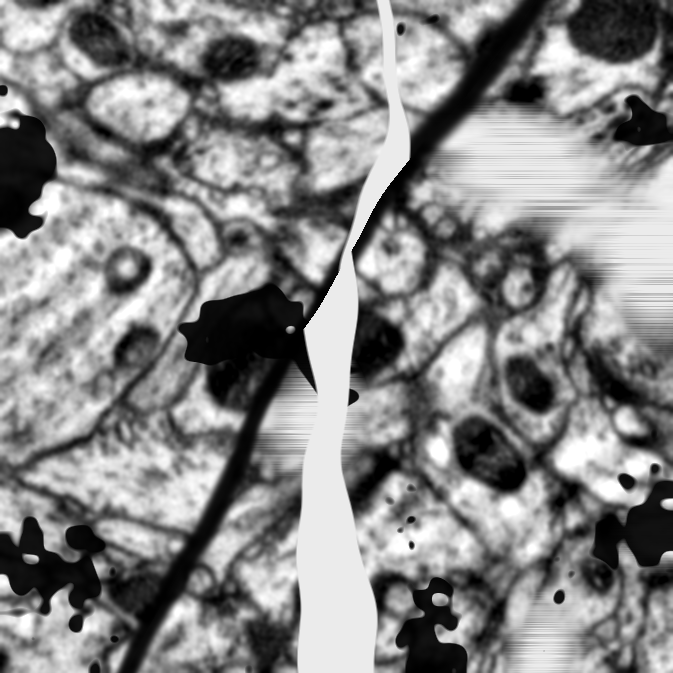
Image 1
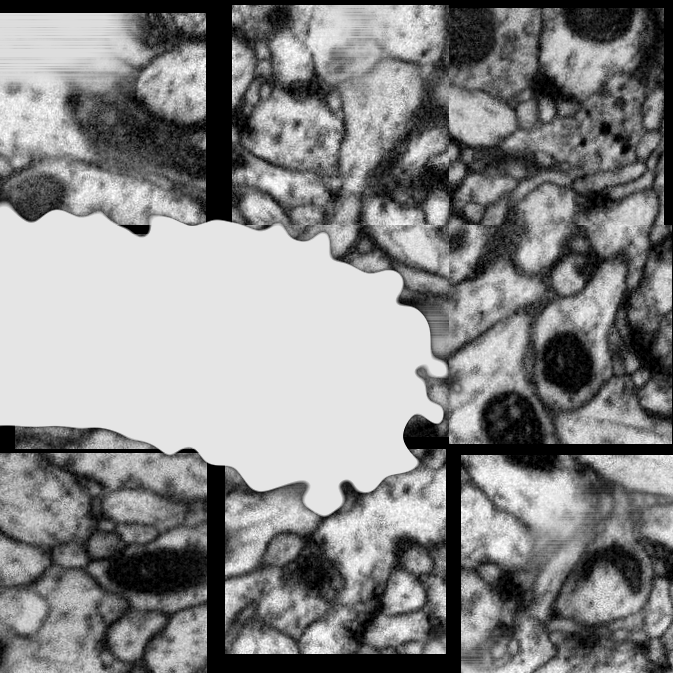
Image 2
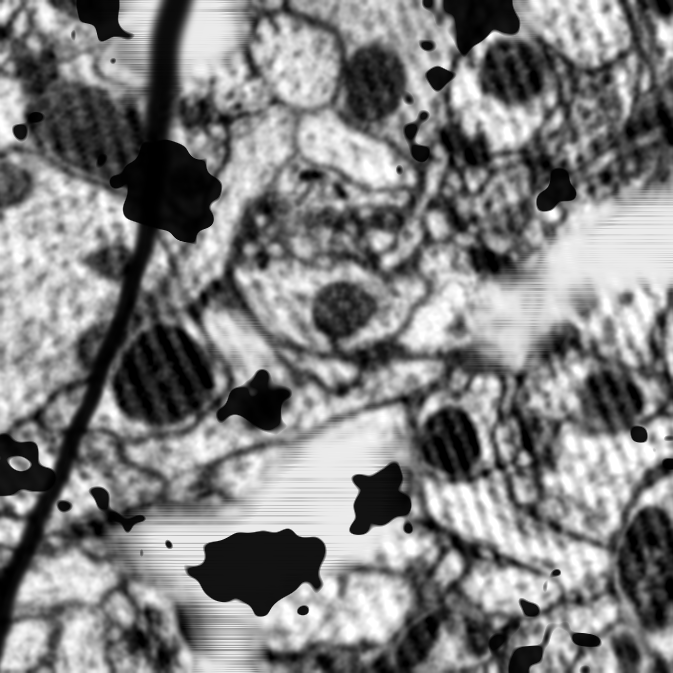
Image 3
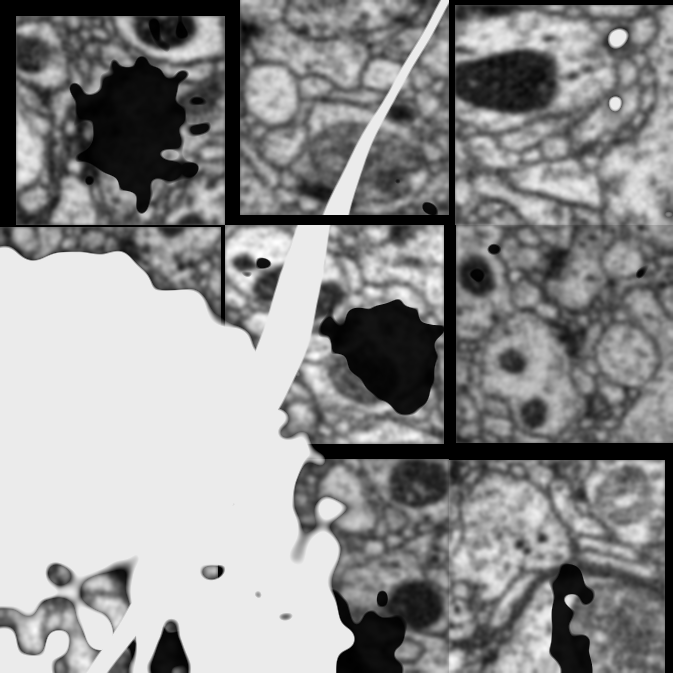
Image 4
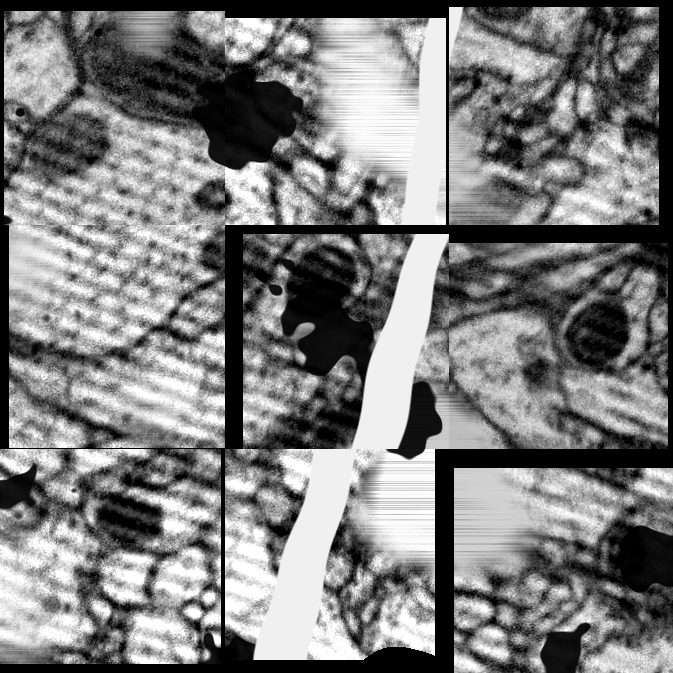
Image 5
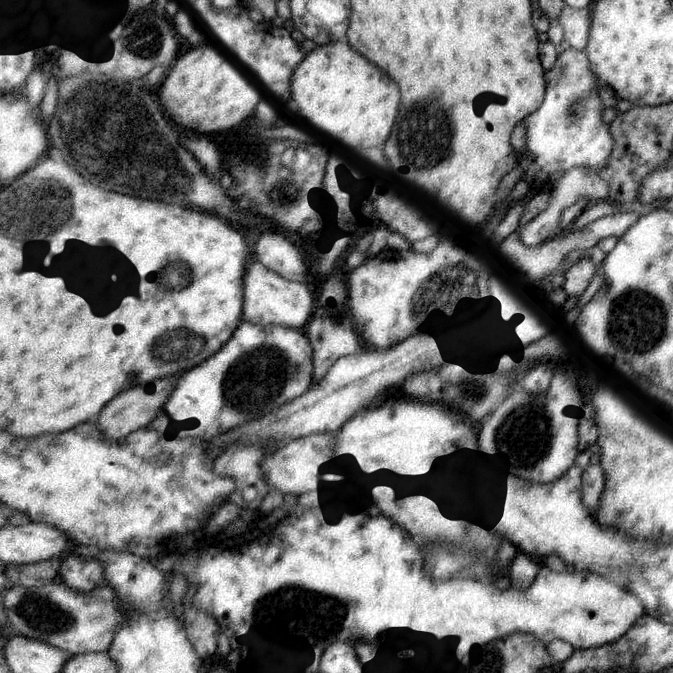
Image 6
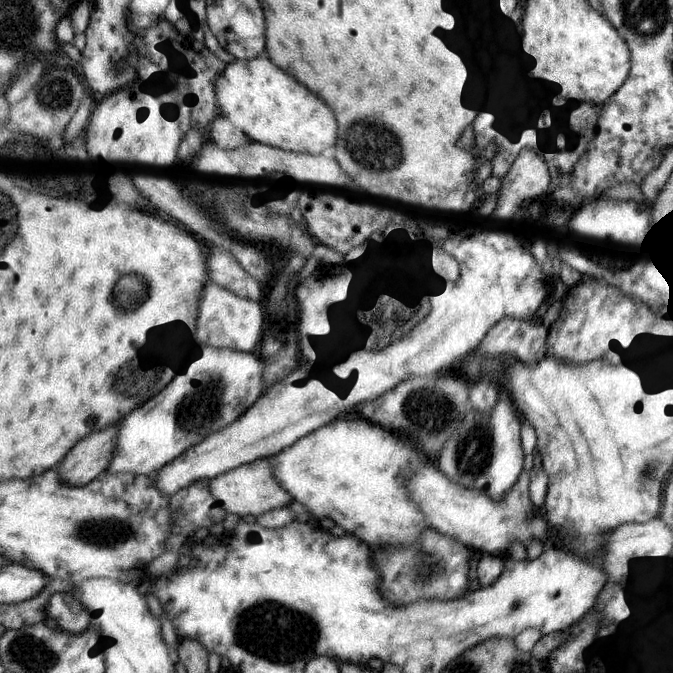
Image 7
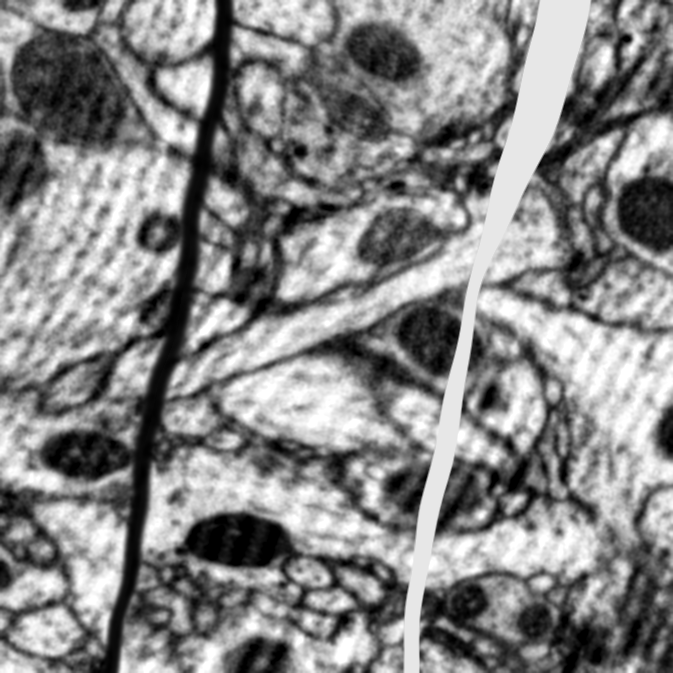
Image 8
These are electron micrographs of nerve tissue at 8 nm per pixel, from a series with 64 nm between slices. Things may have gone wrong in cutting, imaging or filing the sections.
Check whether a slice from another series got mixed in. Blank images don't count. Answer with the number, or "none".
4

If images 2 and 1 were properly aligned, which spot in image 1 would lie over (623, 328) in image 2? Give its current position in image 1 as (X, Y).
(579, 352)

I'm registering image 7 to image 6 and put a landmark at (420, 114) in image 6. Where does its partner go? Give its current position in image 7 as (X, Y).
(364, 125)

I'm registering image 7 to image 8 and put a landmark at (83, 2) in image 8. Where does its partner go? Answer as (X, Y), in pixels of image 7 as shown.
(51, 100)

